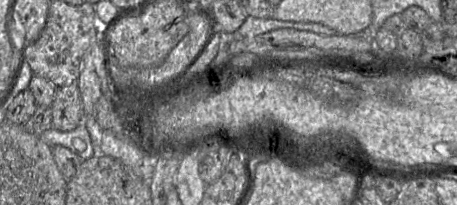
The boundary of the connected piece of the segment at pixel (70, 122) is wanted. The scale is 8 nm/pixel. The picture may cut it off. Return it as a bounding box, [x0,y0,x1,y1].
[52,83,83,132]

